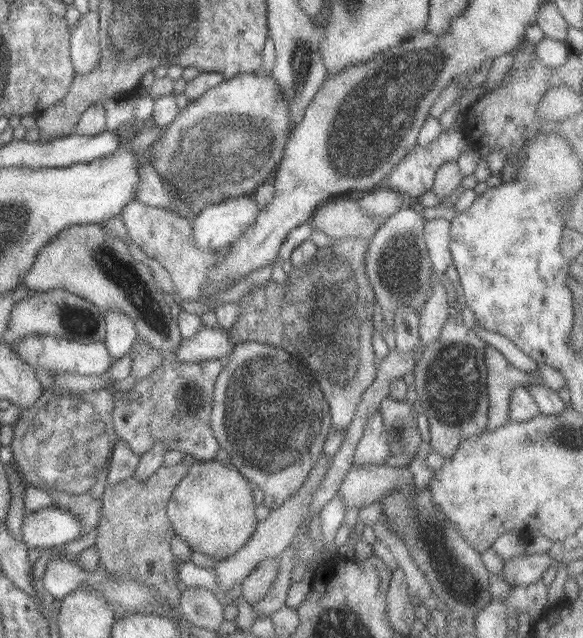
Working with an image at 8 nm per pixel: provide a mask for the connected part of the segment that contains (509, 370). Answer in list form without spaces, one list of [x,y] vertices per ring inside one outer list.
[[[493,346],[485,347],[485,393],[487,394],[487,431],[493,431],[507,422],[509,395],[515,387],[527,388],[539,383],[536,371],[525,373],[505,360]]]

